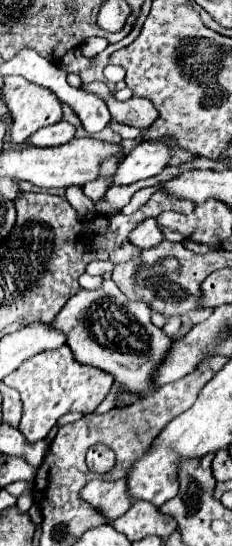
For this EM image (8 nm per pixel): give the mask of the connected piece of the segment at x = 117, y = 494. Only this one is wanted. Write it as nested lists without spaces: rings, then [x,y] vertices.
[[[94,479],[88,483],[88,487],[82,489],[82,499],[86,499],[90,505],[100,509],[108,523],[112,523],[116,517],[124,515],[130,509],[128,499],[128,479],[118,479],[118,481],[104,481],[104,479]]]

